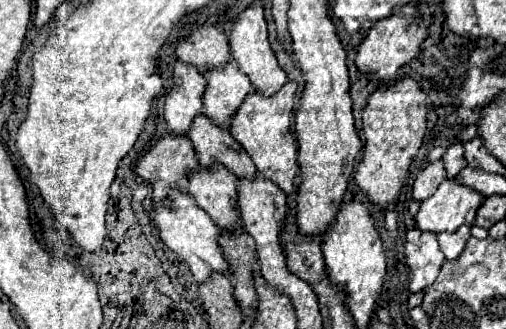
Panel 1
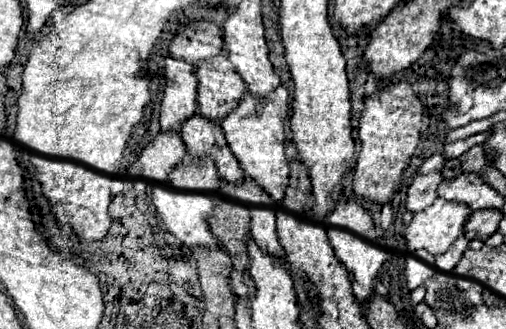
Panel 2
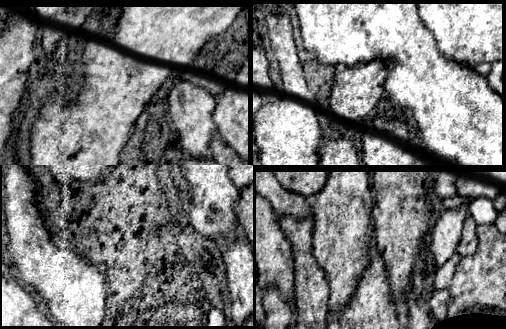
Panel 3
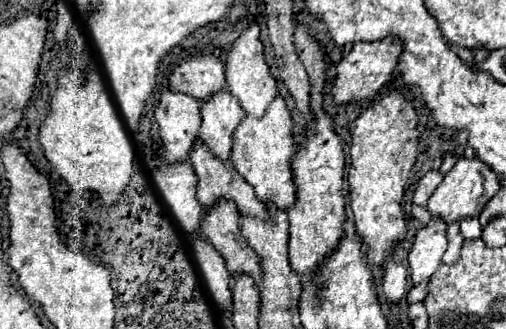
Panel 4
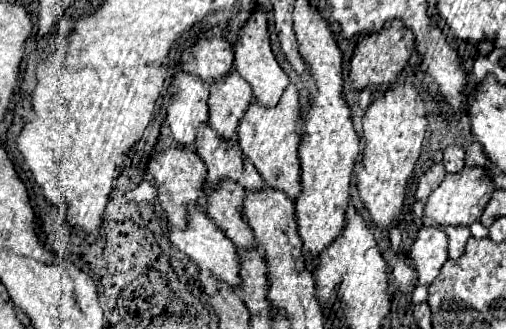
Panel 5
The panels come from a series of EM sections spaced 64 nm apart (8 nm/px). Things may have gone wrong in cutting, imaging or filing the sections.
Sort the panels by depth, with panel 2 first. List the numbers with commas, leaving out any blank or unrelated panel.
2, 1, 5, 4, 3

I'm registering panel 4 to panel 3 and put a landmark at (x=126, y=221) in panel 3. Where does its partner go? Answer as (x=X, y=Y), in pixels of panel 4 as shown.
(x=139, y=224)

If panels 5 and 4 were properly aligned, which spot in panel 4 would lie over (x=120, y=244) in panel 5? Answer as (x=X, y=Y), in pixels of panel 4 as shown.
(x=137, y=236)

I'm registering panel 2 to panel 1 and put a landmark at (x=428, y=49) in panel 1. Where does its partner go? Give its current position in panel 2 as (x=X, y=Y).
(x=425, y=57)

